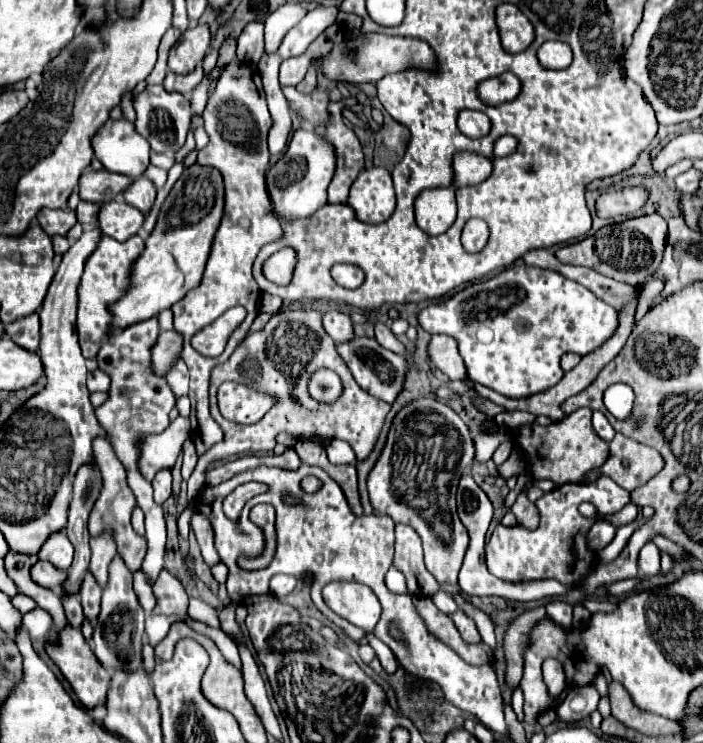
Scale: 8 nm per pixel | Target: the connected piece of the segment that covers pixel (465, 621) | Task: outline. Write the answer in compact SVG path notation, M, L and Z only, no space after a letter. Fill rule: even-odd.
M457 610L451 618L453 618L453 622L455 622L455 626L457 626L459 634L461 634L461 638L465 638L465 642L471 642L471 644L473 644L473 642L479 642L479 640L481 640L475 622L473 622L465 612Z

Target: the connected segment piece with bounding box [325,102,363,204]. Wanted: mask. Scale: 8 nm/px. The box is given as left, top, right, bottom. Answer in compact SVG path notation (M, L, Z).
M331 102L329 114L333 114L333 126L327 126L325 136L337 150L337 170L329 184L329 202L347 202L349 188L363 168L363 150L351 128L345 126L341 116L341 104Z

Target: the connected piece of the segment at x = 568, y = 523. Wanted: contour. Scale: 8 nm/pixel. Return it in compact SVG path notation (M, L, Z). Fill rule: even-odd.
M599 476L595 482L583 484L563 484L547 494L543 494L535 506L539 510L539 526L535 530L513 526L507 528L499 524L489 542L485 544L487 568L493 576L507 582L529 582L529 580L545 580L553 578L565 584L569 590L581 588L583 580L595 568L597 554L587 546L587 532L595 524L595 518L585 518L579 514L579 504L591 502L597 508L597 514L615 514L625 504L629 504L629 492L617 486L609 476ZM577 550L589 550L587 560L579 558Z

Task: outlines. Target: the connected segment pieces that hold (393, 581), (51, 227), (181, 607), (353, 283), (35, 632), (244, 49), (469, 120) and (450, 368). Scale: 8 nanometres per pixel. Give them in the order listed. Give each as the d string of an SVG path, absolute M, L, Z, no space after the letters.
M389 570L387 576L385 576L385 586L391 590L391 592L399 592L403 594L405 592L405 576L399 572L399 570Z
M63 206L59 210L49 210L43 208L37 214L37 222L41 224L41 228L49 234L49 236L67 236L67 232L73 228L73 224L77 222L75 212L69 210L69 206Z
M161 570L153 584L153 594L157 598L157 606L153 608L153 614L181 614L187 616L187 606L189 606L189 596L185 594L181 582L169 574L167 570Z
M349 264L333 266L331 276L339 286L345 286L345 288L357 288L363 282L361 270L357 266L349 266Z
M33 608L31 612L23 614L23 626L27 628L27 632L31 634L33 642L43 642L43 638L47 636L49 628L53 626L53 618L49 616L49 612L45 612L43 608Z
M251 22L245 26L237 40L237 58L241 62L257 66L259 58L263 56L263 24Z
M461 110L457 116L457 128L469 138L481 138L491 130L491 122L483 112Z
M435 334L429 342L429 356L437 368L441 368L451 380L467 380L465 364L459 354L457 342L451 336Z

